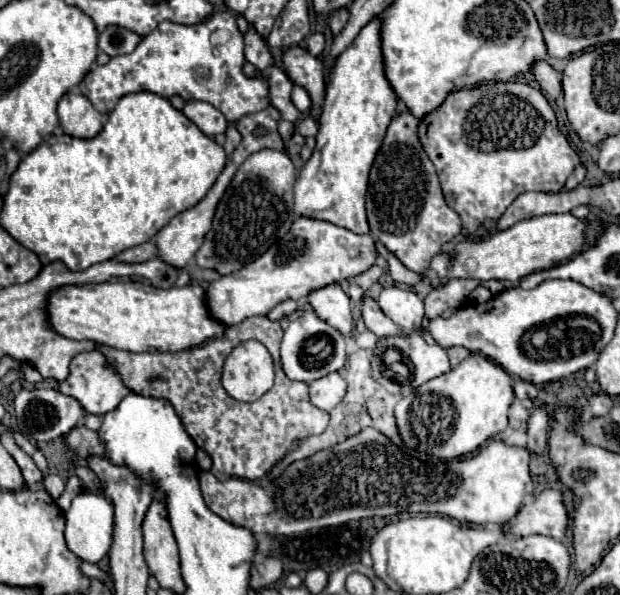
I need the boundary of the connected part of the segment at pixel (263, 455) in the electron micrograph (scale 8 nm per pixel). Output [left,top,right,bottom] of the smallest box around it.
[100,316,330,480]

